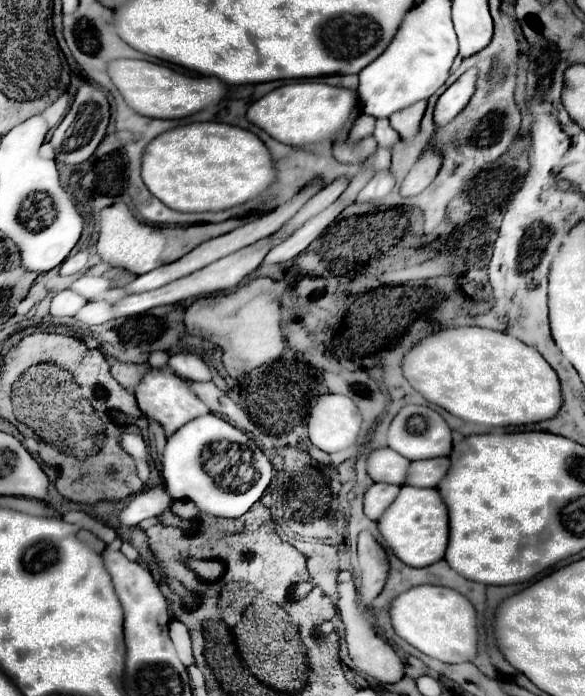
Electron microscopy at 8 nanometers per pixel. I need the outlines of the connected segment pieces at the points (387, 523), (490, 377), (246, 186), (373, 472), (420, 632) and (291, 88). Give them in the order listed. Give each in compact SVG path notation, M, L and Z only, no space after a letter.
M403 485L395 501L387 507L387 511L379 517L377 527L391 551L409 567L427 567L443 559L447 549L449 525L447 525L447 509L441 497L437 497L437 489L421 489Z
M451 327L437 331L417 345L413 345L401 361L403 377L409 385L421 393L429 403L435 403L449 411L451 415L487 425L487 427L509 427L509 425L529 425L539 423L557 413L561 407L561 387L551 365L529 345L515 339L513 335L481 329L481 327Z
M211 121L181 125L155 137L145 147L141 177L147 189L175 211L223 211L265 191L275 181L275 167L257 135Z
M389 447L375 449L367 457L367 473L375 483L403 485L407 467L409 467L409 459L401 457L397 451Z
M417 585L395 597L389 607L395 633L421 653L443 663L463 663L477 655L477 615L461 593L439 585Z
M291 83L277 87L255 101L247 109L247 119L267 131L267 135L273 139L291 147L303 147L335 137L337 131L345 125L355 103L357 95L349 89L331 87L325 83Z

